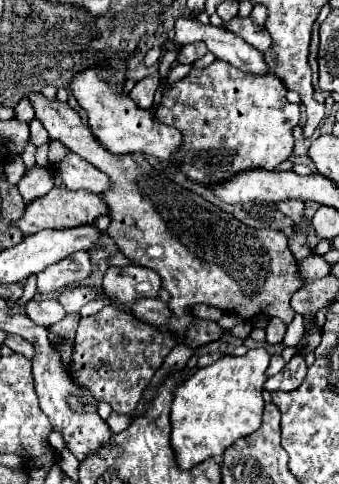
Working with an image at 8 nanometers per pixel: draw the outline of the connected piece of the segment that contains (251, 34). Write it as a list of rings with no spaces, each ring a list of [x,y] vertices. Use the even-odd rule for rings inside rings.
[[[233,16],[229,22],[223,24],[223,28],[227,28],[229,32],[241,36],[245,42],[249,42],[253,48],[257,48],[259,52],[265,52],[271,46],[271,36],[267,36],[265,26],[259,26],[251,20],[251,16],[247,18],[239,18]]]

